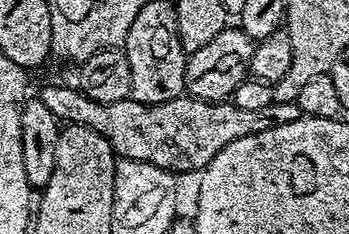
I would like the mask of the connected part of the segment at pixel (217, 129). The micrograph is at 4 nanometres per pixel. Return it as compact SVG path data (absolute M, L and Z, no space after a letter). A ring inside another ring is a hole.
M52 84L42 87L36 96L59 121L85 126L102 135L119 159L150 163L171 174L203 171L226 144L241 139L242 136L256 135L258 132L268 131L303 117L295 102L273 102L264 110L246 112L231 102L210 103L183 94L174 100L154 106L136 102L131 98L115 101L110 105L98 105L77 87Z

